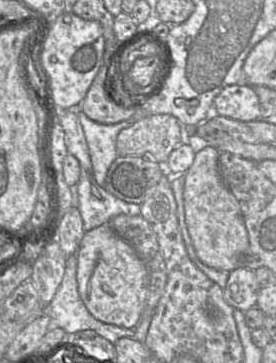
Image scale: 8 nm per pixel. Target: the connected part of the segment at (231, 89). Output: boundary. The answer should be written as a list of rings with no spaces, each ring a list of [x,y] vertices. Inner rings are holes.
[[[226,86],[215,98],[214,108],[219,115],[239,121],[255,121],[260,118],[260,101],[254,87]]]

